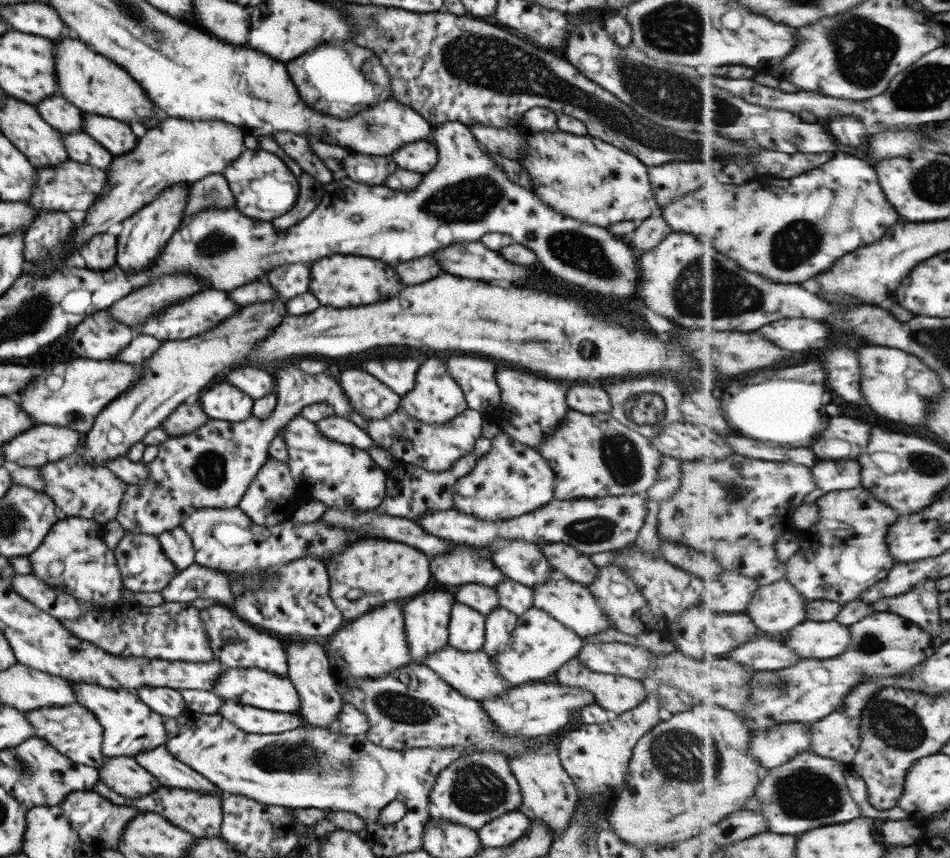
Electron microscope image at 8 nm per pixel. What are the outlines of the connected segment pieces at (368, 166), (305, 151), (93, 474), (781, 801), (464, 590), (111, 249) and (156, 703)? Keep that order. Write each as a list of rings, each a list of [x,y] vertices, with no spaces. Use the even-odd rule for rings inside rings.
[[[352,153],[344,159],[346,176],[368,186],[384,185],[386,178],[398,169],[392,156],[366,156]]]
[[[280,132],[274,138],[278,140],[280,148],[290,156],[290,159],[296,161],[303,172],[312,174],[314,180],[329,183],[334,179],[332,170],[310,150],[310,140],[290,132]]]
[[[74,452],[56,462],[38,467],[38,471],[44,477],[44,492],[52,498],[55,506],[58,506],[66,517],[92,518],[100,525],[116,520],[120,502],[128,490],[128,483],[108,467],[84,464],[80,452]]]
[[[814,752],[803,753],[792,762],[771,769],[768,777],[764,777],[760,786],[761,812],[767,816],[772,832],[778,834],[804,834],[816,828],[822,828],[833,824],[847,823],[863,816],[863,808],[856,801],[849,788],[848,764],[834,758],[827,758]]]
[[[460,584],[454,588],[453,593],[456,601],[474,608],[484,616],[500,607],[496,589],[484,584]]]
[[[100,233],[90,238],[81,249],[81,264],[88,269],[110,270],[116,266],[117,237],[107,233]]]
[[[142,686],[137,691],[144,704],[166,719],[177,718],[187,709],[182,693],[173,688]]]

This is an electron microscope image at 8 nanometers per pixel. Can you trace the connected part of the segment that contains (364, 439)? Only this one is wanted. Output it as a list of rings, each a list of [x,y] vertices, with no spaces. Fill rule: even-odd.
[[[332,415],[319,420],[316,425],[326,437],[338,443],[352,445],[365,451],[375,445],[373,438],[368,433],[346,418]]]

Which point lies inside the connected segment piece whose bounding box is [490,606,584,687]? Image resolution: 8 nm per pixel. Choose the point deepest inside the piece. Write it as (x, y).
(540, 645)

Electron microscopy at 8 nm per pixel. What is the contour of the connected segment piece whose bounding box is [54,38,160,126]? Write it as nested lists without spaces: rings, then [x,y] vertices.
[[[77,38],[56,40],[56,76],[60,80],[60,94],[84,113],[108,116],[120,122],[146,124],[154,120],[160,110],[142,85],[126,69],[108,57],[96,53]]]

